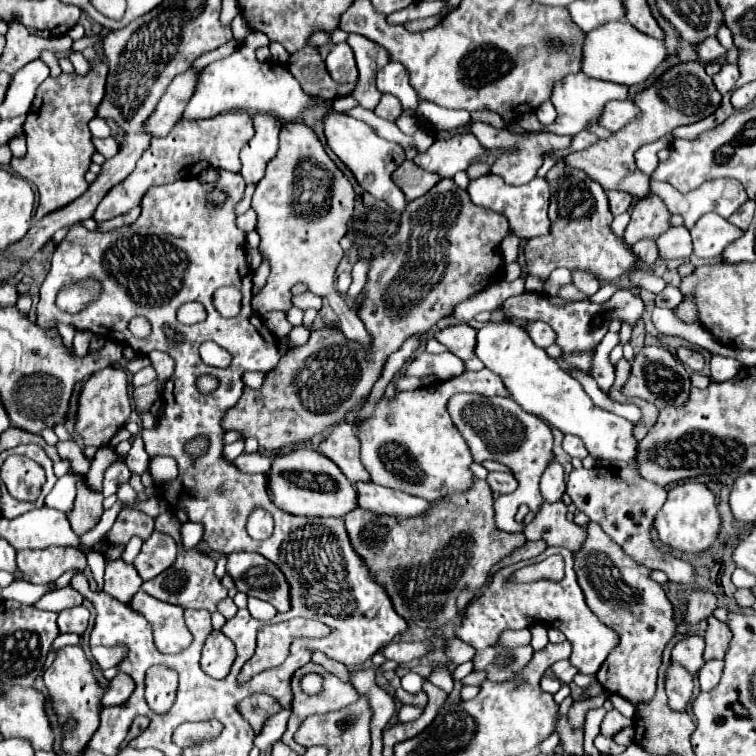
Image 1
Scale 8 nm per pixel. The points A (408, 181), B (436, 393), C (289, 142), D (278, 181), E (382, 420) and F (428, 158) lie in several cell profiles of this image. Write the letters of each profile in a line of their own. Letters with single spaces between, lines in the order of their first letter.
A
B E
C D
F

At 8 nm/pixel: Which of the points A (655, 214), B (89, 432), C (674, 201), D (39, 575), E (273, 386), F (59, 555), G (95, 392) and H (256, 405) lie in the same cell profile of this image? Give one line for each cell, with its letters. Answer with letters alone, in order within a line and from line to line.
A
B G
C
D F
E H

